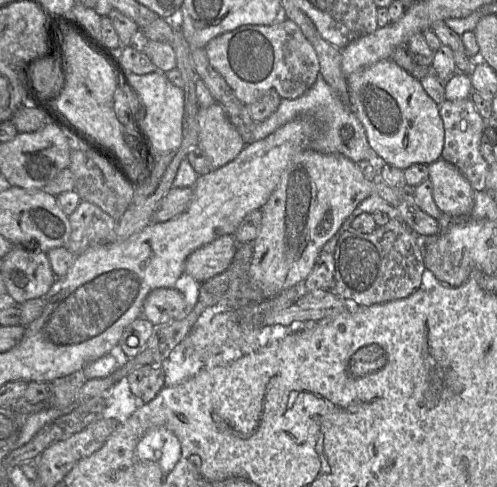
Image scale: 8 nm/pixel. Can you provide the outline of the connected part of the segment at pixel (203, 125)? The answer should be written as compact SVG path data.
M217 102L198 111L198 147L206 154L213 170L234 160L245 144L241 135Z

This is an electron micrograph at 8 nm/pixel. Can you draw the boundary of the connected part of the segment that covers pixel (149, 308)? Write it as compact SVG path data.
M172 288L152 290L143 304L143 316L154 326L165 325L182 319L188 313L188 307L182 294Z

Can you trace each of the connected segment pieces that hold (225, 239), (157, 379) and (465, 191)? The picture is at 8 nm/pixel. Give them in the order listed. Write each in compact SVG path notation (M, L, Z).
M223 235L216 240L192 252L185 261L184 273L192 276L201 284L223 273L232 263L237 251L238 242L233 235Z
M161 364L145 365L128 375L130 390L144 404L156 397L164 387L165 375Z
M440 158L428 165L433 199L445 215L468 218L474 207L474 189L461 171Z

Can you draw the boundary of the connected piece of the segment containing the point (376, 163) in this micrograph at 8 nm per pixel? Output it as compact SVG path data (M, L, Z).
M321 74L317 76L314 84L303 95L293 100L282 98L277 110L271 116L262 122L255 122L253 124L252 141L255 142L266 138L279 127L304 114L313 114L325 123L325 133L312 141L309 144L309 149L323 154L339 153L355 163L367 160L375 168L378 168L379 178L385 162L369 145L364 126L355 113L333 93Z

